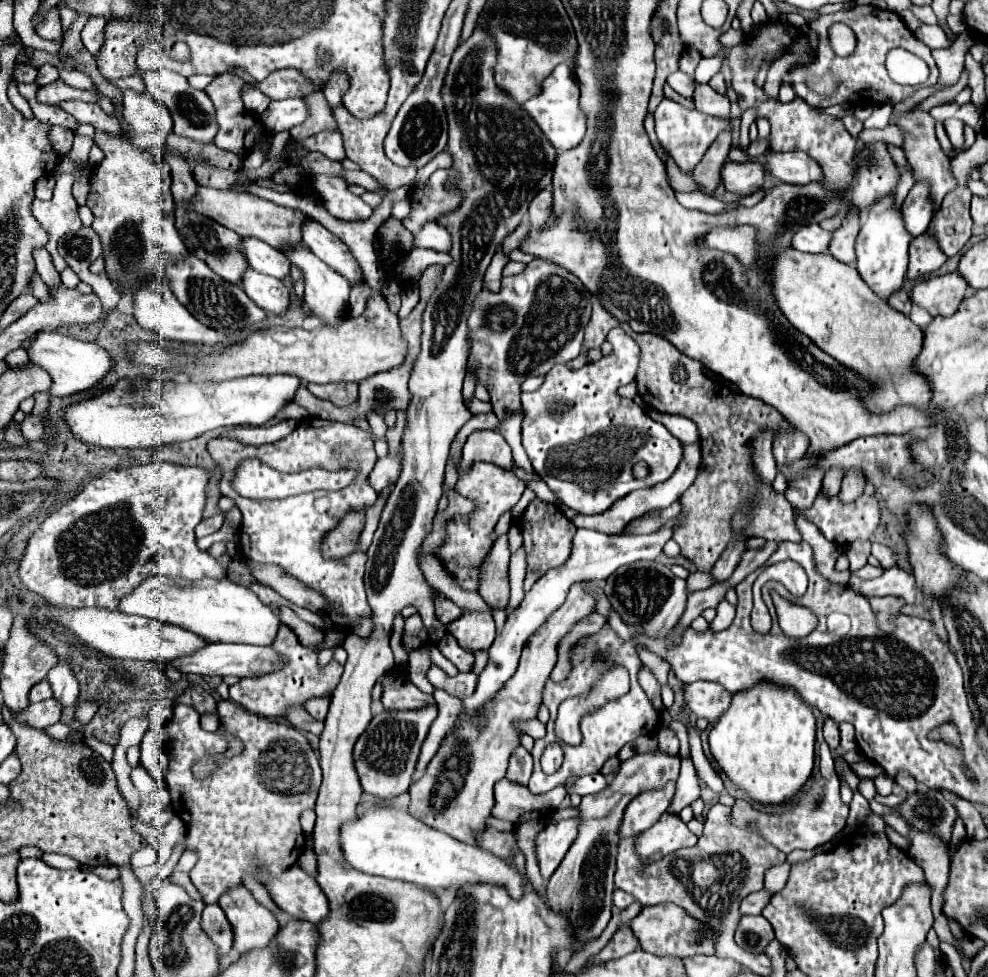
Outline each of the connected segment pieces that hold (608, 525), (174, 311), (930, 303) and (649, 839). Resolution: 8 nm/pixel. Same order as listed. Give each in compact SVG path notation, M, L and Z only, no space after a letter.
M690 444L690 446L684 446L684 458L680 462L680 466L676 468L676 474L672 474L672 478L668 478L666 482L660 482L652 488L640 488L640 490L634 490L630 494L626 494L624 498L620 498L610 510L602 512L602 514L596 514L596 516L574 516L572 522L574 526L578 528L596 528L598 532L604 532L604 534L620 534L624 530L626 524L630 524L634 518L650 512L652 508L668 508L674 500L678 500L682 496L684 490L690 488L690 484L696 480L698 476L698 466L700 466L700 444Z
M154 278L148 286L142 286L140 290L134 290L134 300L136 300L136 310L134 318L142 328L158 332L164 340L176 340L176 342L190 342L190 344L218 344L218 334L216 330L200 324L172 294L172 290L160 280Z
M952 272L918 282L912 290L912 302L928 310L932 316L952 316L966 292L968 284L964 278L958 272Z
M662 814L660 820L644 830L636 840L636 852L642 862L656 862L662 856L678 850L694 846L698 838L688 830L678 814Z

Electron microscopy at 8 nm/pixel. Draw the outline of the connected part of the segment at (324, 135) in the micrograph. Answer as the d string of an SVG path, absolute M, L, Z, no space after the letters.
M324 130L324 132L318 132L310 138L306 138L304 142L300 142L306 150L314 150L314 152L320 152L324 154L326 158L330 160L344 160L346 154L344 154L344 148L342 148L342 136L340 132L332 132L332 130Z

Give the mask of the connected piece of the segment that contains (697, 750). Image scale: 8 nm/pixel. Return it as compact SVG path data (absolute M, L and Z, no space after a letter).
M688 728L688 734L690 734L690 748L692 748L692 762L694 762L694 768L696 768L696 774L698 778L716 794L722 794L724 792L724 782L720 778L720 774L714 770L714 766L710 764L710 760L706 758L704 750L702 750L702 744L700 744L700 734L698 730L694 728Z

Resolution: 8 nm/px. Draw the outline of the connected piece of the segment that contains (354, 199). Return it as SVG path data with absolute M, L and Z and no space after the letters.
M314 176L314 190L320 194L326 210L346 222L368 220L372 216L372 208L356 194L348 190L348 184L336 176Z

